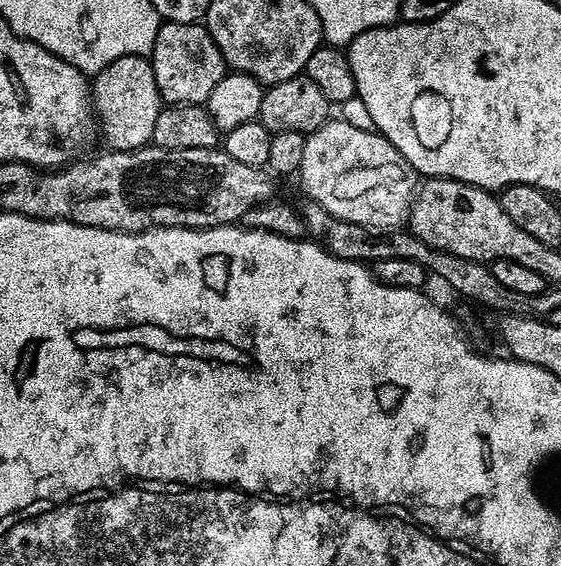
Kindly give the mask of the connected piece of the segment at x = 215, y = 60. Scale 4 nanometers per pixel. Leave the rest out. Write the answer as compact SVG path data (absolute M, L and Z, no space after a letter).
M163 20L156 35L154 50L148 54L152 71L156 75L156 87L166 105L201 105L212 95L212 87L220 83L220 79L228 72L226 60L220 55L220 47L212 39L202 23L176 23Z

